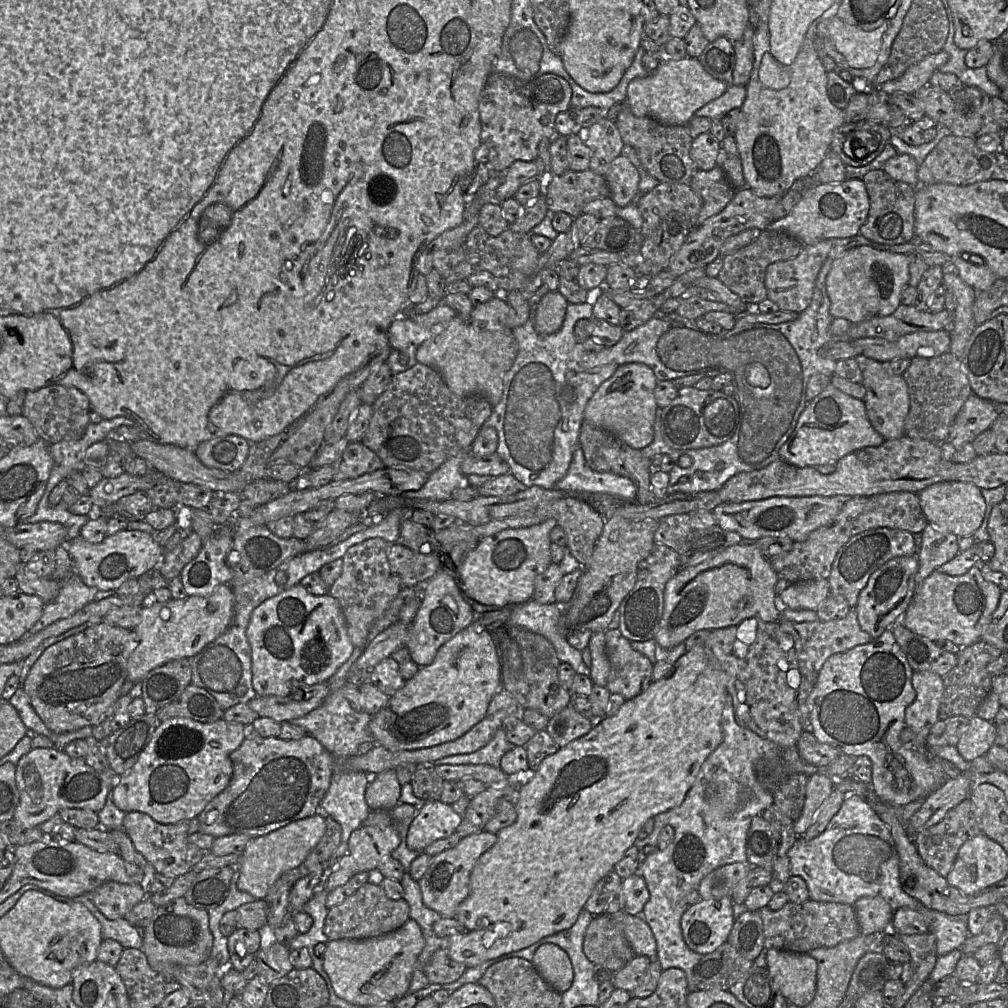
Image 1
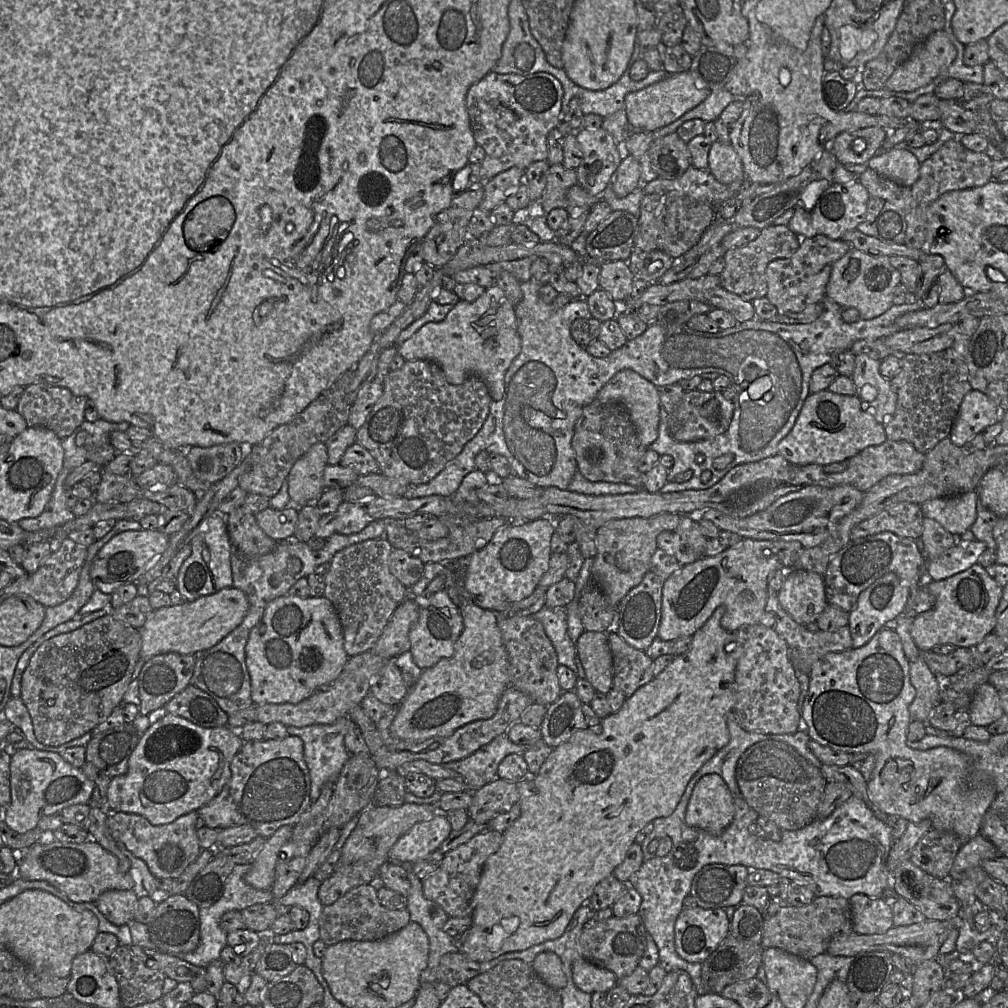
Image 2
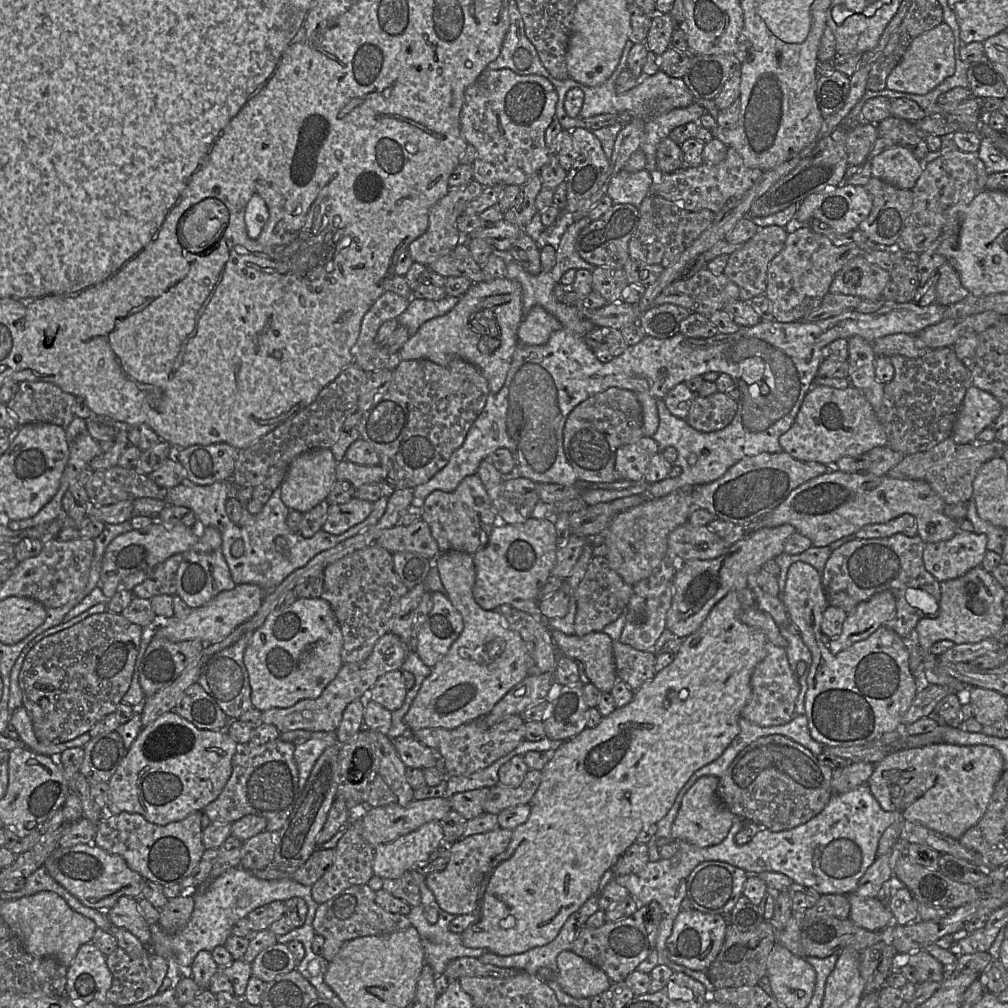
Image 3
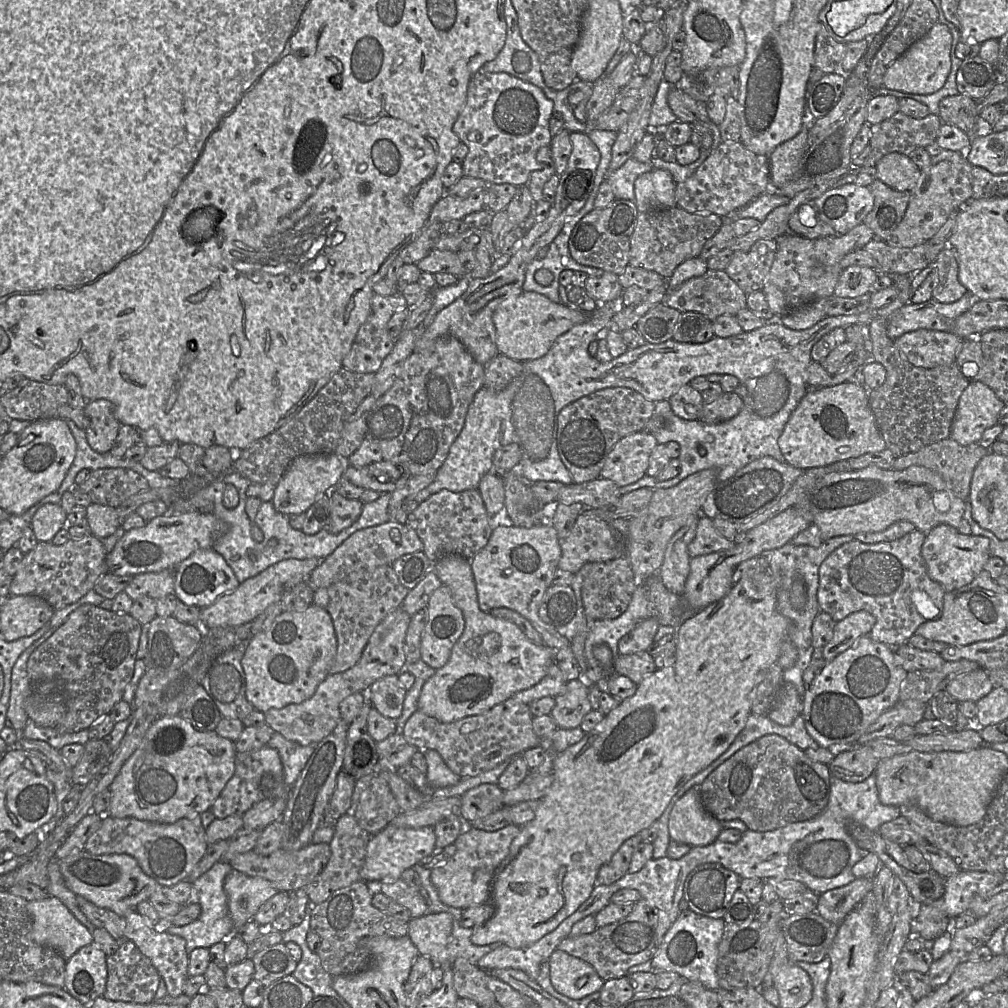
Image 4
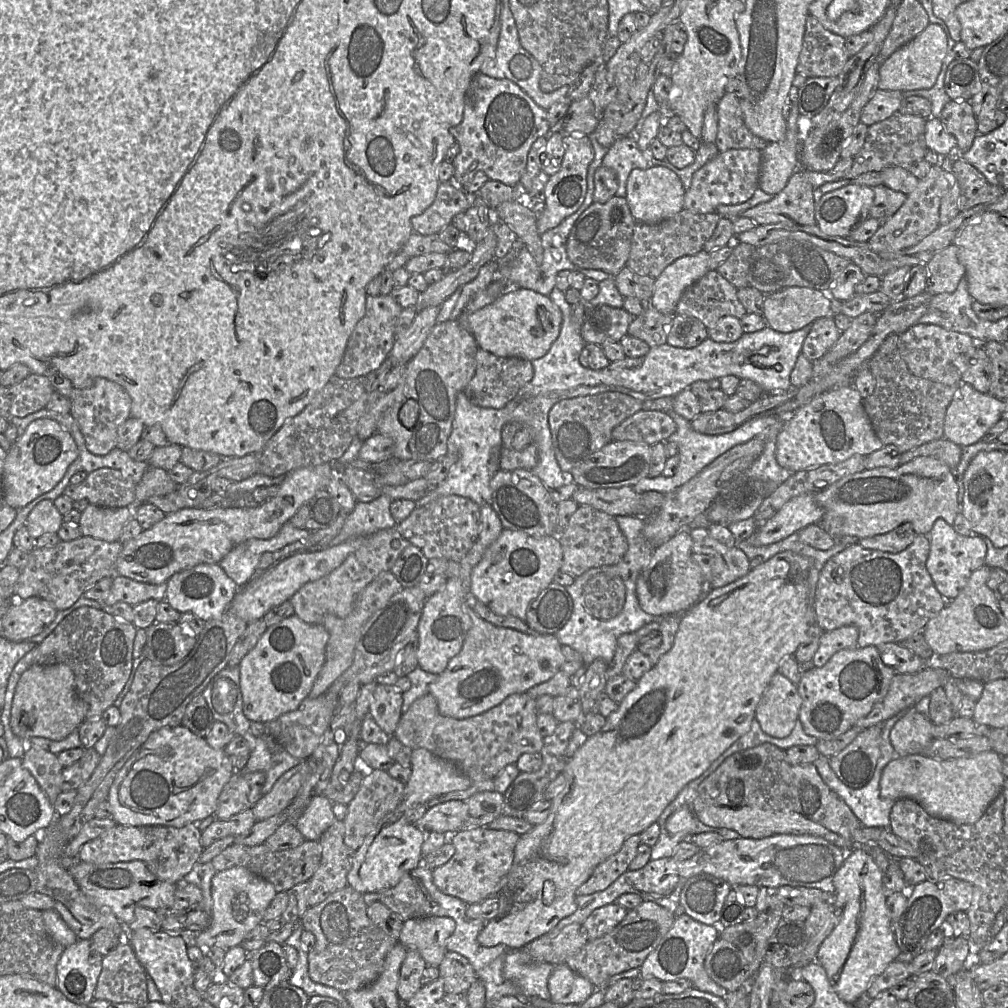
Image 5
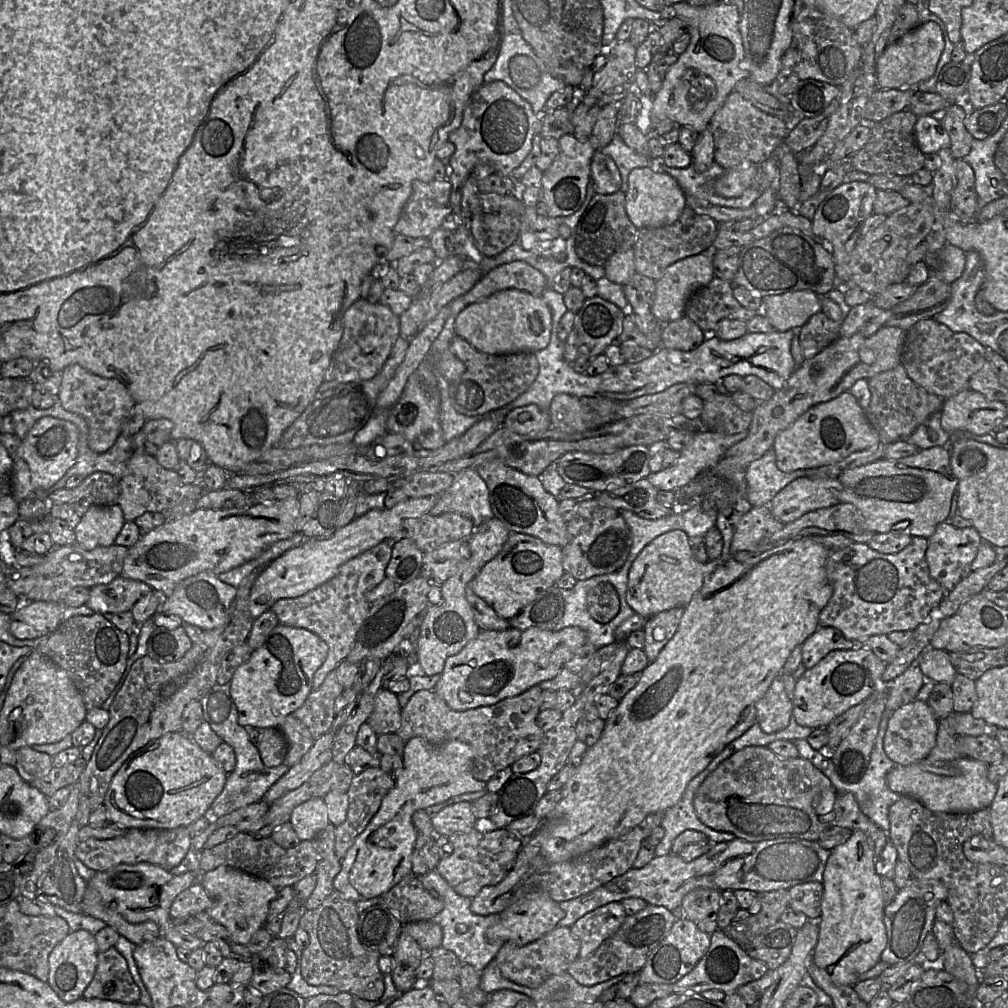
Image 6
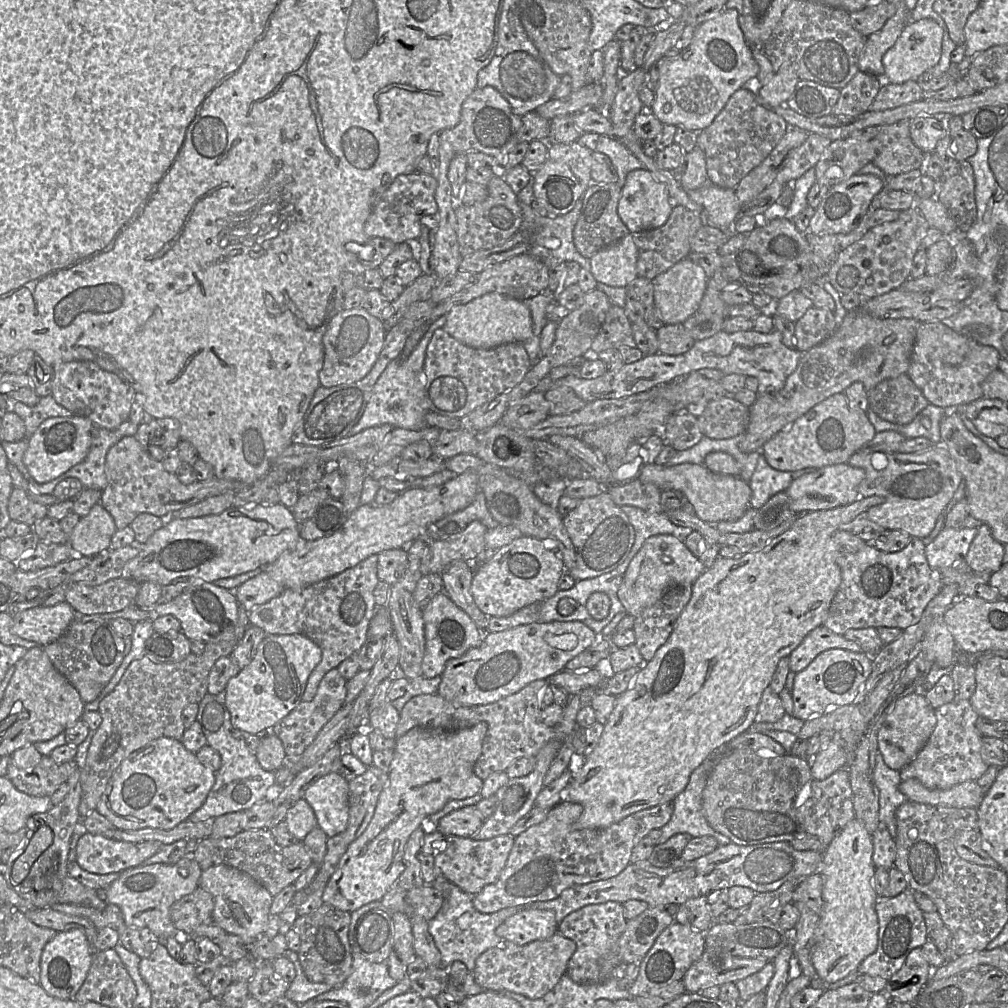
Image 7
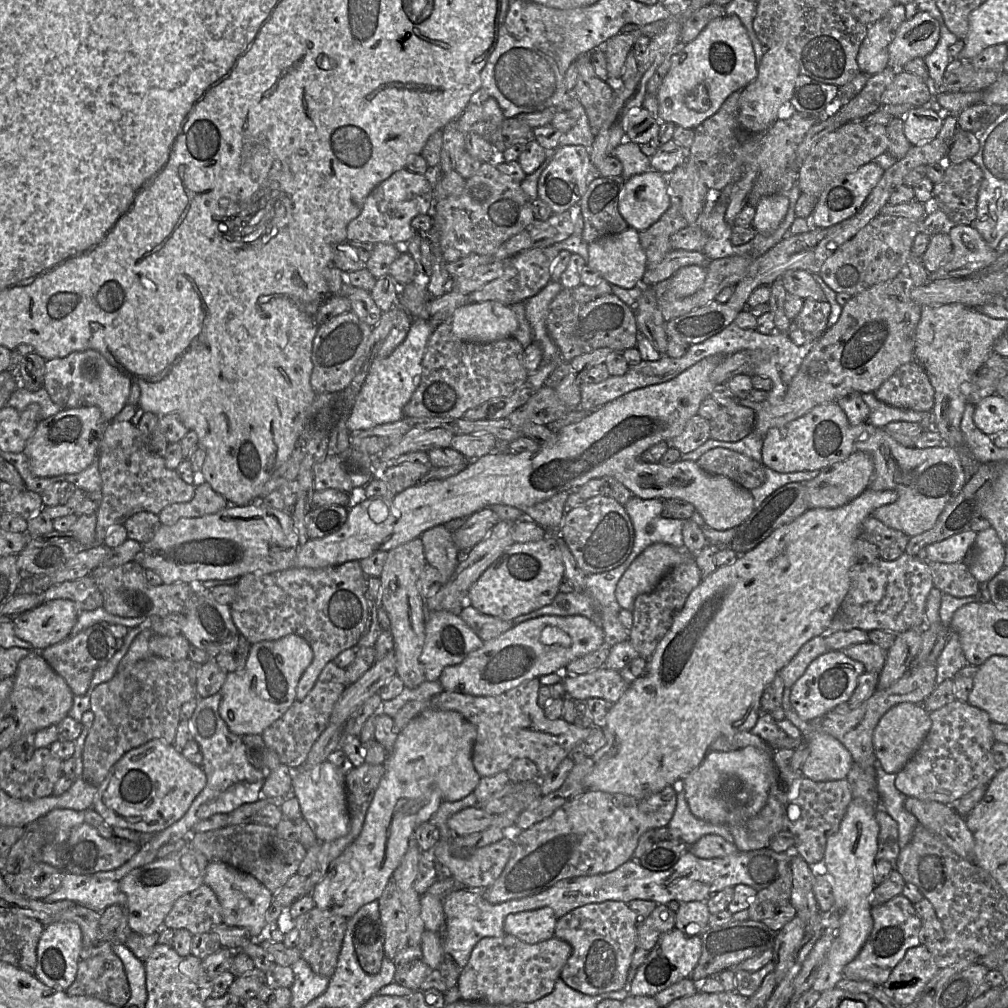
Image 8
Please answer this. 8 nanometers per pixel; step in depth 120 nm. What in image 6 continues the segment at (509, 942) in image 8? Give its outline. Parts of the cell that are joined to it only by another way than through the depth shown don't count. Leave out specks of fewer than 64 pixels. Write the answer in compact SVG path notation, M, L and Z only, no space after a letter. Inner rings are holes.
M557 926L540 939L518 946L504 943L497 953L496 961L504 978L529 988L537 988L548 978L567 972L569 966L579 955L580 942L576 939L569 927Z

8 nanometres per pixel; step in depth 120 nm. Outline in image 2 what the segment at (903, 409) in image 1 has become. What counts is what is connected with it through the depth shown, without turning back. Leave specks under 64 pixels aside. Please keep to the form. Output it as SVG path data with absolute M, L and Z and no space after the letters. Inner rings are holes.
M865 354L855 356L855 368L851 376L856 386L862 408L884 424L896 410L897 394L890 380L880 374L880 362Z

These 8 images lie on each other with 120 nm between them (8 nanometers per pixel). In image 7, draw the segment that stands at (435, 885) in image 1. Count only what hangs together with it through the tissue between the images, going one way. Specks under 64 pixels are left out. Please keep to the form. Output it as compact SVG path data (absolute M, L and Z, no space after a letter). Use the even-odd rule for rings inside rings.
M500 835L489 840L475 840L472 837L446 836L446 848L435 855L435 866L439 875L471 896L478 894L485 886L495 883L503 872L515 837Z

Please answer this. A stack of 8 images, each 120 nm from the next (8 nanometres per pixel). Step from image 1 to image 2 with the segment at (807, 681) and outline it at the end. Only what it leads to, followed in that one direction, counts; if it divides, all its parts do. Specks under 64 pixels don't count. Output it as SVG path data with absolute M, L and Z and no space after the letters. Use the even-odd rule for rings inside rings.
M769 588L765 607L766 611L775 617L774 630L785 640L789 648L794 669L799 669L809 675L813 664L829 652L840 652L852 648L852 638L849 626L844 626L836 631L811 631L806 626L796 623L791 616L780 606L777 592Z

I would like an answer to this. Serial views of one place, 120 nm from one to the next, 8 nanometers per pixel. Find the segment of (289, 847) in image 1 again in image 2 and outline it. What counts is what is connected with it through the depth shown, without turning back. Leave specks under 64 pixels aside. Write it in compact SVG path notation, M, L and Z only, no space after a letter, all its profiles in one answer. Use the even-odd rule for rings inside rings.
M293 825L280 827L272 836L266 838L263 848L251 863L250 870L244 876L245 882L257 890L271 890L275 880L275 868L282 848L290 841Z

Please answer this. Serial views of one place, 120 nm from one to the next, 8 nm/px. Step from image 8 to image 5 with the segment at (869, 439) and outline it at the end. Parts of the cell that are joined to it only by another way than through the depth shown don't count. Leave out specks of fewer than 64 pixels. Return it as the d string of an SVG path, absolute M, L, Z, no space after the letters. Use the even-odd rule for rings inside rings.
M920 456L896 468L865 469L845 476L817 492L815 500L825 511L843 518L838 536L862 539L886 534L903 523L910 523L917 535L928 536L937 519L953 526L960 512L957 496L953 470L937 458Z

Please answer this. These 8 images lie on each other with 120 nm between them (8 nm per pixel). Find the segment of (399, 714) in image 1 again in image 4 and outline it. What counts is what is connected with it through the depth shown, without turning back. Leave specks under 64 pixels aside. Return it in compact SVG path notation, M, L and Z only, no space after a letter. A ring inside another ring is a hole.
M457 554L444 555L433 563L433 569L442 584L449 588L455 605L462 611L465 628L454 645L448 662L424 683L418 698L418 710L440 722L451 723L483 714L515 693L539 683L555 663L555 650L545 644L533 643L516 624L480 609L470 559Z

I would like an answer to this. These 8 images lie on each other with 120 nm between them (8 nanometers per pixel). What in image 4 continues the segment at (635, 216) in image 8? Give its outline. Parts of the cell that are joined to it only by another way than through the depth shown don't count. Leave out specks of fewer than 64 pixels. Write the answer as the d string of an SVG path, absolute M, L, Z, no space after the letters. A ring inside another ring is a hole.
M654 169L637 177L634 182L634 203L638 212L663 210L677 206L676 183L669 171Z

